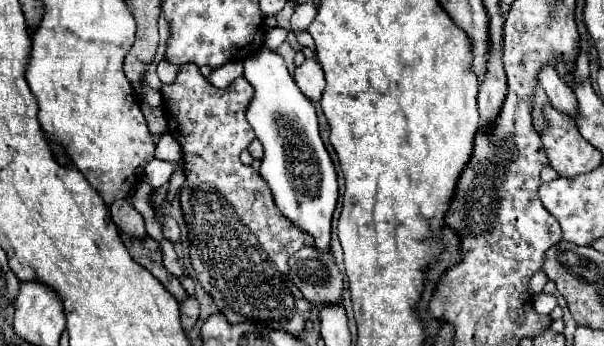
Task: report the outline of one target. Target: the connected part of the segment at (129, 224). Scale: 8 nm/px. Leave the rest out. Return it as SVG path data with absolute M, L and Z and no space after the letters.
M127 201L127 203L113 203L109 205L109 211L111 211L111 217L113 217L113 223L125 231L127 235L131 237L145 237L145 223L143 223L143 217L135 211L135 207Z

